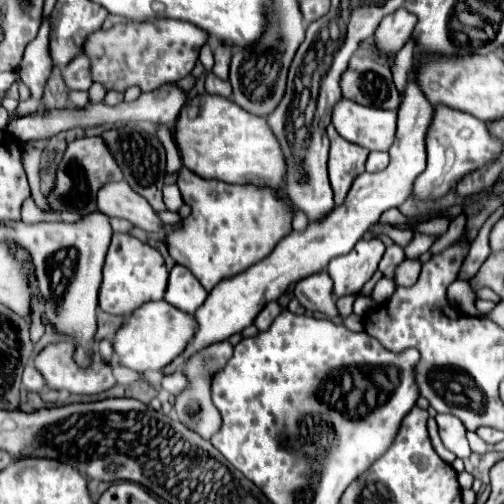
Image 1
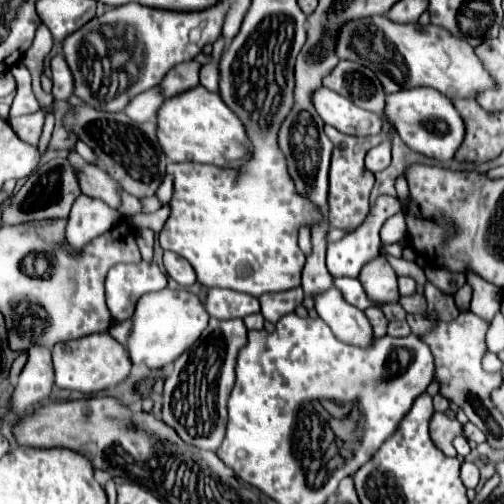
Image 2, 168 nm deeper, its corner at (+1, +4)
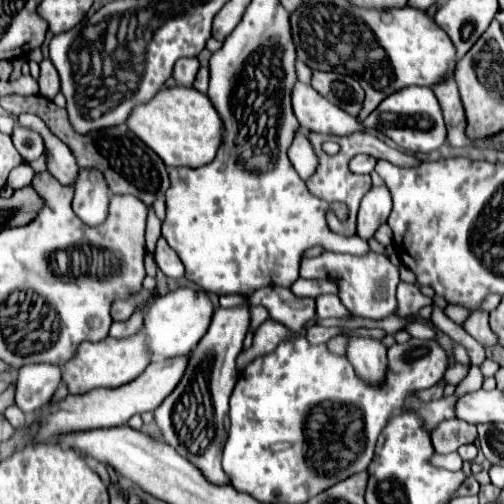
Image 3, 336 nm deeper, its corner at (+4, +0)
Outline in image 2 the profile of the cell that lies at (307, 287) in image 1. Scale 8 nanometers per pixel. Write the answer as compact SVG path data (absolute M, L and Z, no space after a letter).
M335 286L315 296L315 308L319 318L325 320L339 340L359 348L369 348L371 340L375 340L367 316L355 306L347 304Z

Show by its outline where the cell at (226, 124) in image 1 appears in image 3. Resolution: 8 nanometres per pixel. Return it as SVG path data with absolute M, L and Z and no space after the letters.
M184 86L162 88L148 104L134 108L128 126L164 160L166 166L188 168L200 168L210 164L220 148L224 134L224 124L208 96L198 92L196 88Z

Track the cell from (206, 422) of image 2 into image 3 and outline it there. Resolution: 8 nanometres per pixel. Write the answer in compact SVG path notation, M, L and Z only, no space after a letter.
M218 308L212 316L212 324L206 336L188 354L184 376L154 412L162 440L172 444L180 452L180 456L196 464L214 484L228 482L228 476L222 472L220 460L222 446L228 436L228 398L238 380L236 358L242 352L248 324L248 308Z

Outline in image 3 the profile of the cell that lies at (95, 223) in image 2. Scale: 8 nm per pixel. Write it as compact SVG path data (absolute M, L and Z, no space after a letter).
M82 168L80 170L80 180L76 180L76 190L74 190L74 200L72 200L74 214L86 226L100 226L108 218L108 202L110 202L110 194L108 194L108 186L106 186L104 176L96 170Z

